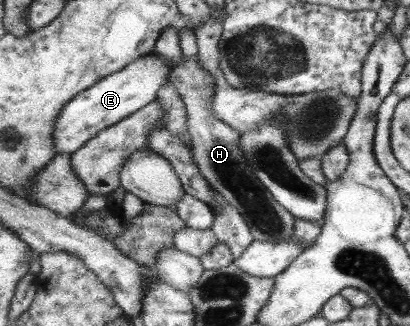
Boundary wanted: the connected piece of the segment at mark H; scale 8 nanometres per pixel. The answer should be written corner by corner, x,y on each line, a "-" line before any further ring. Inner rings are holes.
198,56
182,60
171,68
171,82
179,89
186,104
188,131
196,163
204,178
217,189
238,211
250,226
256,240
283,242
293,238
296,217
280,205
271,191
249,167
249,161
240,145
241,133
222,121
214,111
215,79
200,63

